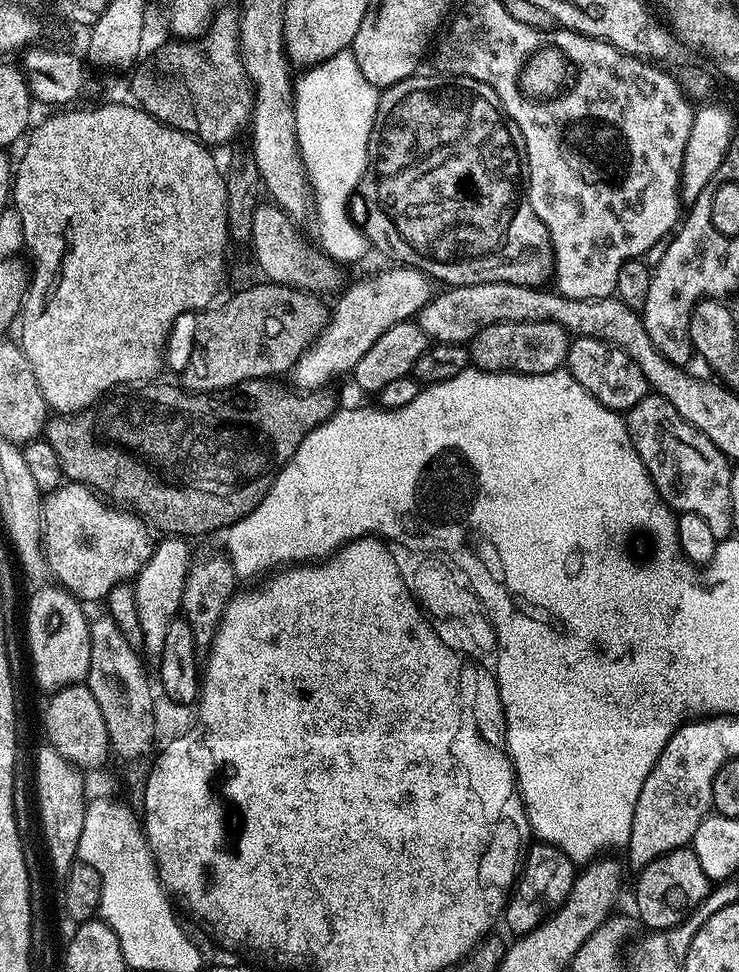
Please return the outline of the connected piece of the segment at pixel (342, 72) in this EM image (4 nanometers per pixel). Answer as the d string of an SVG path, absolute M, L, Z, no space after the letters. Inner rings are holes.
M350 50L315 64L294 84L296 106L296 141L304 172L308 175L311 199L316 204L316 224L320 227L319 247L325 256L347 266L370 252L364 229L352 221L348 199L359 189L360 179L368 169L368 143L378 110L381 89L366 82Z

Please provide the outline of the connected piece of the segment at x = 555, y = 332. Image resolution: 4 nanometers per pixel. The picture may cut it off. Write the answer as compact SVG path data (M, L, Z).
M506 322L486 326L470 342L470 360L484 372L516 372L533 376L559 372L568 359L570 337L554 322Z

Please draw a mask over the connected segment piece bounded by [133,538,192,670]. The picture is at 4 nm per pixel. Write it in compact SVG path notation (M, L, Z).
M164 538L155 545L152 556L135 577L133 588L138 609L138 622L142 627L144 645L140 649L149 669L160 665L163 643L166 642L167 627L177 619L181 611L181 598L184 593L185 578L192 562L190 552L183 539Z

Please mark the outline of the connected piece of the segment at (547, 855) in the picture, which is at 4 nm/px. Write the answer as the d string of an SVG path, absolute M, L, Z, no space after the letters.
M533 843L522 857L518 879L502 913L503 923L508 923L509 930L513 932L511 935L516 938L524 936L547 920L552 913L563 908L577 875L577 865L573 864L569 856L562 854L562 850L552 844Z

